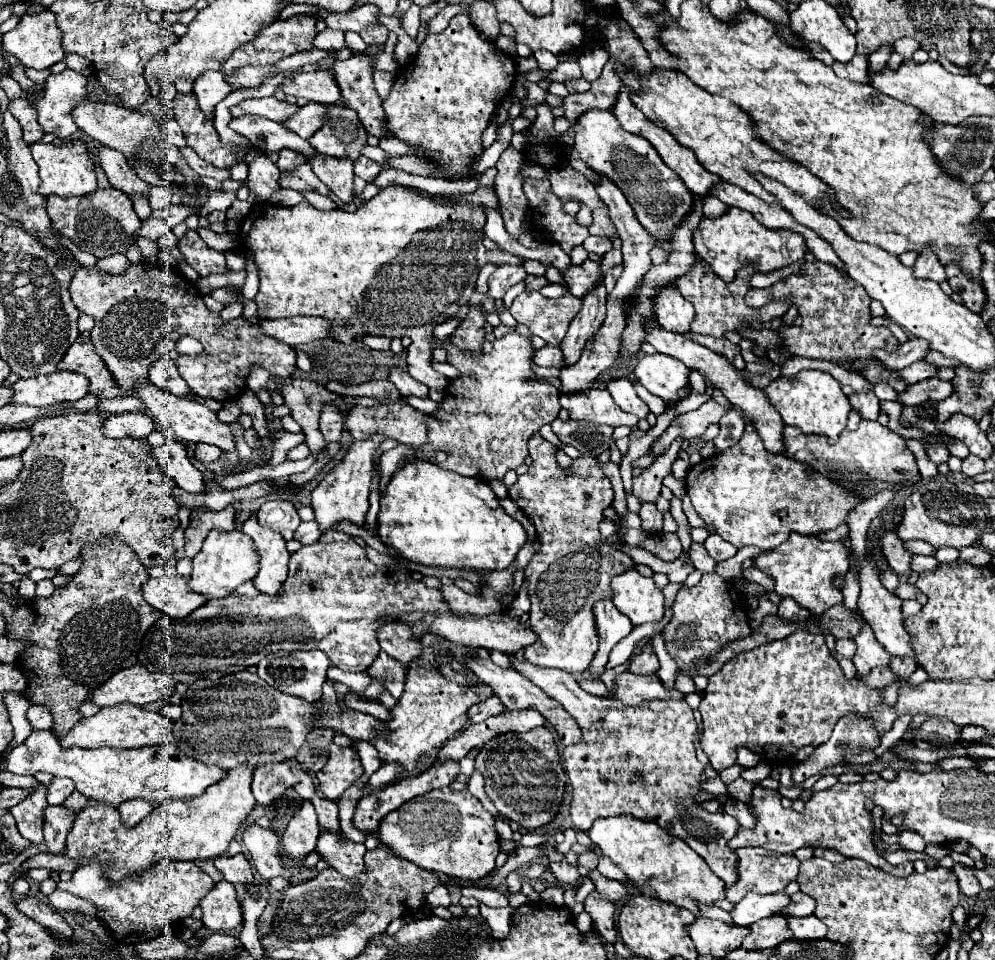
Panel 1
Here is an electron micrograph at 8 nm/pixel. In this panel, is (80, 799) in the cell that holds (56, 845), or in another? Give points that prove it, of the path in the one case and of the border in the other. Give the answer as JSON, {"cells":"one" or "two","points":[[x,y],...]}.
{"cells":"two","points":[[63,805],[68,810],[74,812]]}

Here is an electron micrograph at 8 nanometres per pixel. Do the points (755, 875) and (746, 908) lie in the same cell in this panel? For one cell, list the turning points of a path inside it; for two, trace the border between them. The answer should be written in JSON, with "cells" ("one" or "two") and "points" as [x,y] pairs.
{"cells":"two","points":[[733,905],[736,905],[742,898],[744,898],[746,894],[749,893],[770,895],[784,891]]}

